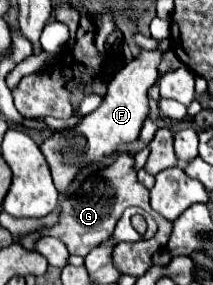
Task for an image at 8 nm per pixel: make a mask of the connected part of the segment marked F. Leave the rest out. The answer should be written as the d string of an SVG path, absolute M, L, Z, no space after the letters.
M161 39L159 49L155 51L141 49L141 53L133 61L125 63L121 71L113 77L103 103L95 111L85 115L75 127L57 129L51 133L51 137L41 141L41 153L45 155L49 163L49 169L59 193L65 193L71 187L71 183L75 181L81 169L85 169L91 163L113 157L119 149L123 149L125 145L133 143L139 137L143 121L147 119L147 113L149 113L147 89L155 83L155 77L159 73L157 71L159 61L169 49L171 49L169 39Z

